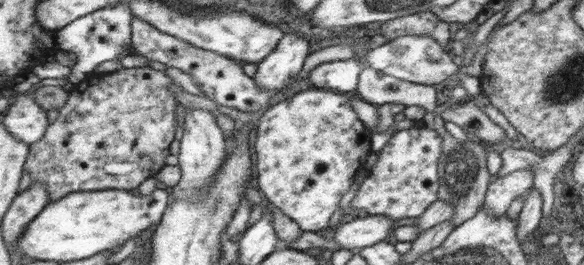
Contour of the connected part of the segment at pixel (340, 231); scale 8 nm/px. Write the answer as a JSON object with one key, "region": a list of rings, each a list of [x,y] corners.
{"region":[[[382,216],[358,217],[335,226],[333,240],[339,245],[339,249],[362,248],[393,235],[396,225],[396,220]]]}

